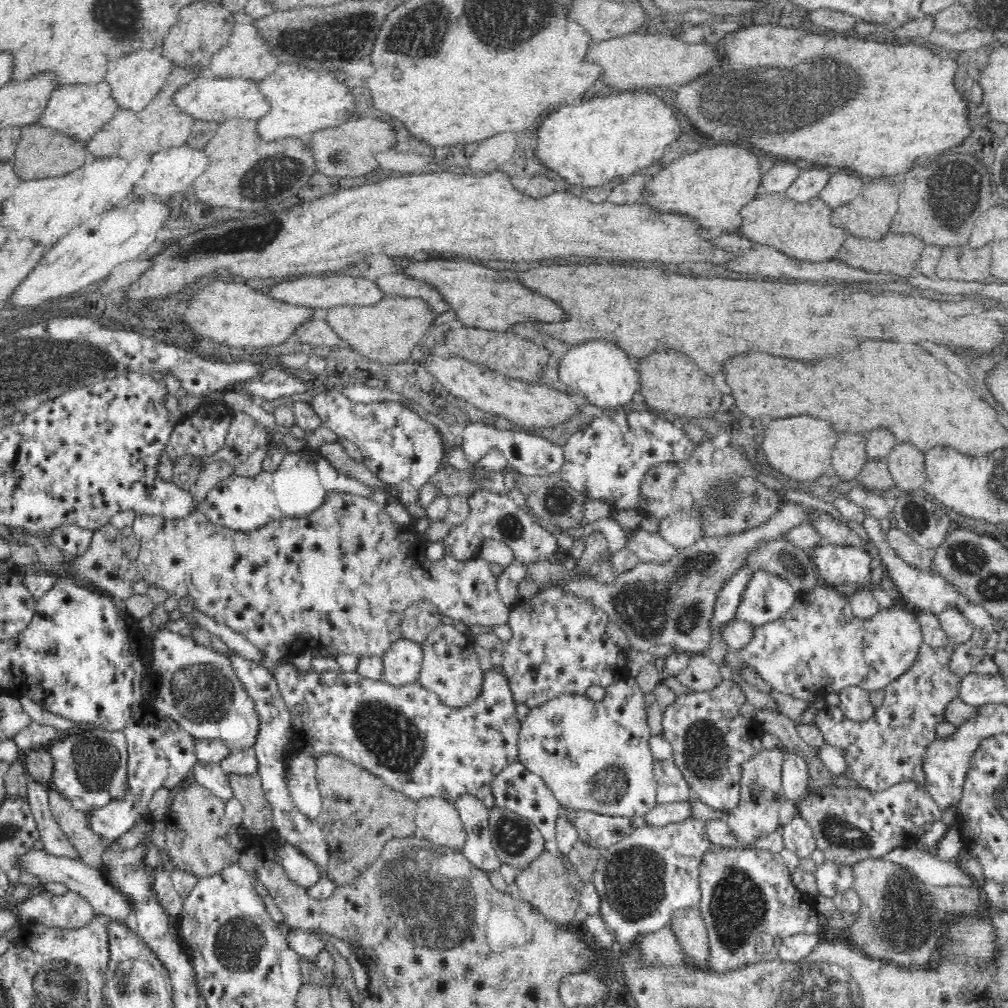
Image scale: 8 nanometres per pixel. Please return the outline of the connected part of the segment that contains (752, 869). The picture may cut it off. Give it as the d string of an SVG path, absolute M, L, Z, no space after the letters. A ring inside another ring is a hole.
M712 843L701 856L700 888L702 900L699 908L708 927L712 949L712 960L706 969L728 971L750 963L762 963L775 957L783 938L798 934L817 935L820 930L820 919L813 900L793 887L788 867L780 853L760 851L756 848L746 851Z

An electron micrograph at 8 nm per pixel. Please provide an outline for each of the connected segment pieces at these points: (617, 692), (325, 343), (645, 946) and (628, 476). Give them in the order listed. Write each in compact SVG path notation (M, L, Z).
M628 675L605 686L605 690L606 694L604 694L604 698L598 700L598 702L593 702L585 694L566 694L556 697L549 702L544 702L540 706L530 708L530 712L528 712L528 715L521 722L520 742L518 742L518 747L520 747L520 762L524 763L530 771L540 775L546 781L546 784L552 789L552 792L556 795L561 805L572 805L572 807L590 809L612 816L646 815L656 806L657 785L653 780L653 762L655 758L649 743L650 737L653 734L647 723L647 706L644 702L645 695L634 681L634 678Z
M308 319L299 322L291 332L302 342L314 344L318 350L326 351L333 349L342 343L341 338L327 325L324 320Z
M662 928L644 935L639 949L646 961L670 964L686 961L678 937L670 928Z
M644 407L641 410L618 410L614 414L602 414L590 418L574 434L566 439L561 447L563 465L560 473L572 485L574 490L600 501L606 501L613 509L635 509L637 488L642 475L652 464L662 461L683 461L695 448L696 442L684 429L676 426L673 418Z

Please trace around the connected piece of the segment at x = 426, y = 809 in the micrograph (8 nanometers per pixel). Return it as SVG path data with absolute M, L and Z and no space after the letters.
M426 795L418 800L417 831L435 845L463 848L468 831L454 800L444 795Z

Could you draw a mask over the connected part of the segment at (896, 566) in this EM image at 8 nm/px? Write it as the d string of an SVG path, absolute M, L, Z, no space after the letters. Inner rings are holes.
M866 512L865 520L862 524L866 529L866 532L868 532L870 540L875 542L875 545L879 547L882 563L884 563L883 567L886 570L886 573L892 578L899 594L907 604L913 608L929 611L936 616L939 616L942 612L946 612L948 609L958 609L975 625L975 627L981 628L986 632L993 632L995 629L1002 628L1002 626L999 627L996 620L992 620L992 618L988 617L988 613L984 608L979 605L972 604L964 593L962 593L962 591L954 584L950 583L944 576L936 573L932 568L930 570L926 570L926 568L917 567L901 560L901 558L894 553L894 550L888 547L885 540L883 540L884 533L880 529L878 518Z

